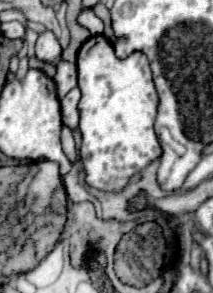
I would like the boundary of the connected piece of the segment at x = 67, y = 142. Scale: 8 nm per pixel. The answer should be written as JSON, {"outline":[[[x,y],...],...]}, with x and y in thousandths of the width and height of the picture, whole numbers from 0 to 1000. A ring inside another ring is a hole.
{"outline":[[[319,430],[291,437],[291,505],[300,505],[310,532],[338,546],[338,560],[357,560],[366,553],[366,512],[357,512],[357,491],[347,491],[338,444]]]}

